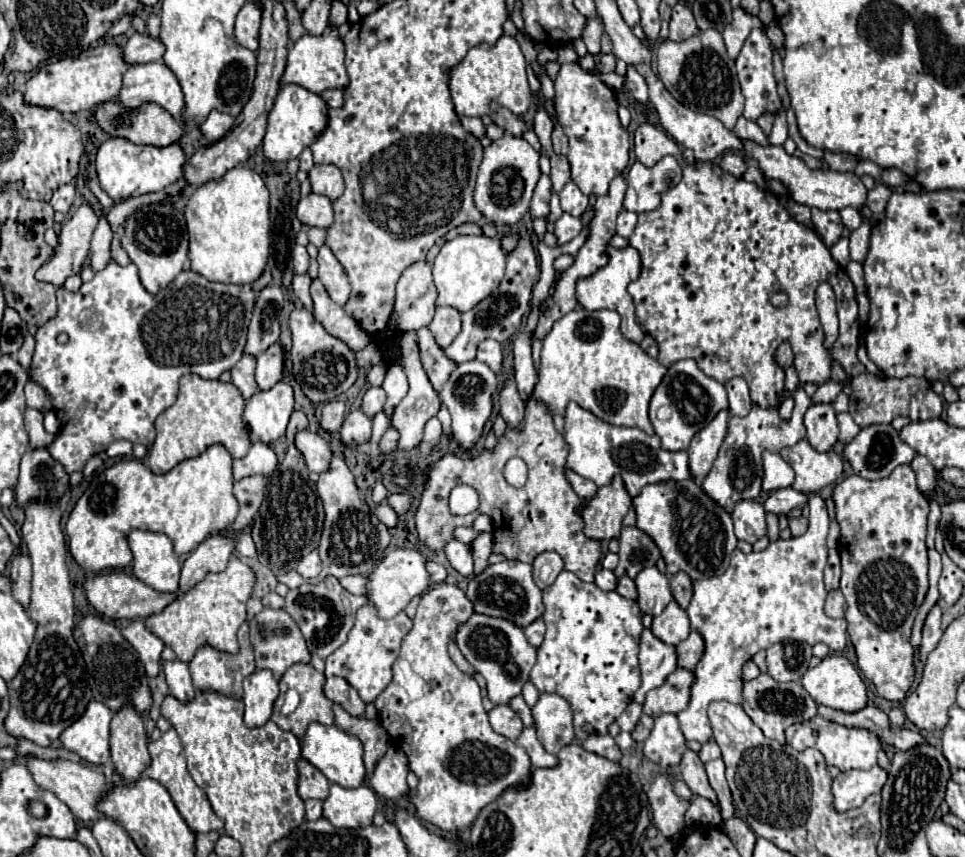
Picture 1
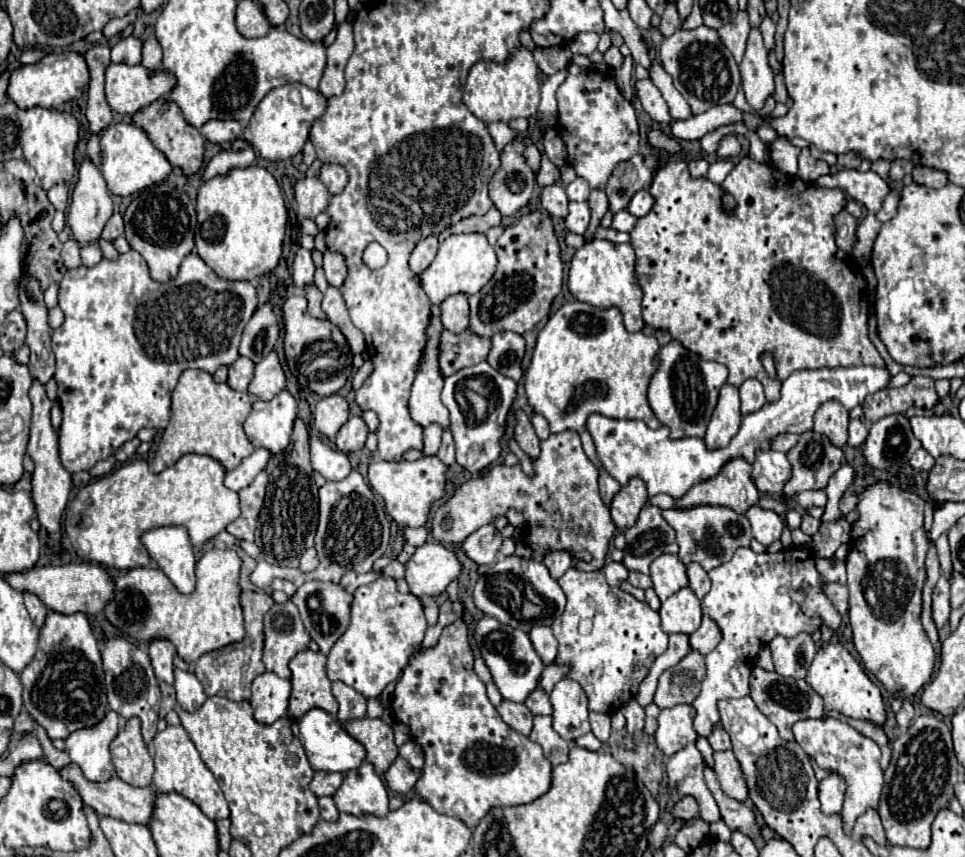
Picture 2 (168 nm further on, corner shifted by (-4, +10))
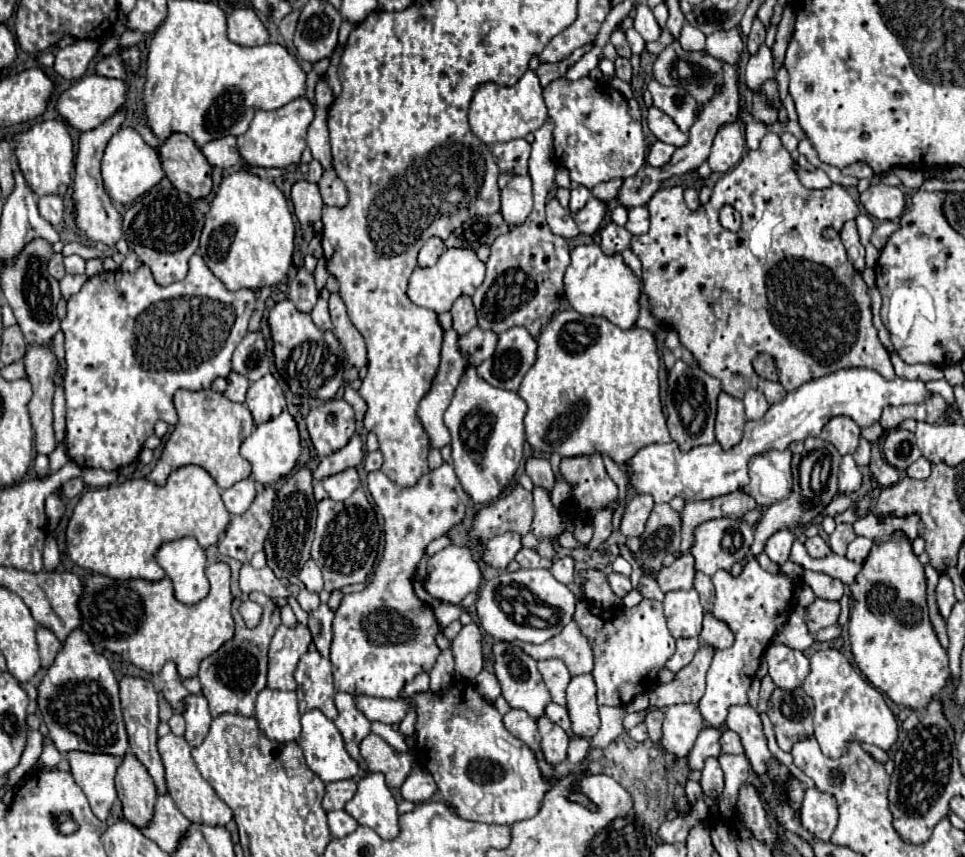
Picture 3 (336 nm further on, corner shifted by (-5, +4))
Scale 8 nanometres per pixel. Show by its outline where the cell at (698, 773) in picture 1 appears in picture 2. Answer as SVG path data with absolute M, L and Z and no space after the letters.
M704 769L704 779L706 779L706 785L708 789L712 791L718 807L720 807L720 813L722 813L722 819L724 823L730 827L730 831L734 829L742 829L742 833L746 833L748 837L754 837L754 841L758 841L760 837L760 825L756 823L756 817L754 817L754 811L750 807L746 807L742 801L734 801L730 797L726 797L716 781L716 775L712 769Z

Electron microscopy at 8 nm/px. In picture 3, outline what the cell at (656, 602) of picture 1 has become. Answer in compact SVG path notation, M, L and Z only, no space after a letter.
M689 553L677 557L669 567L663 567L657 573L657 583L663 593L669 591L681 591L681 589L691 589L693 587L693 577L695 577L695 567L693 559Z

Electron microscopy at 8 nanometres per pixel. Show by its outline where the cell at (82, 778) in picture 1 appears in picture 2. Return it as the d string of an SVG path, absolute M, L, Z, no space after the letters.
M70 765L66 769L60 771L64 779L72 781L76 791L80 793L82 801L86 805L90 805L100 817L106 815L106 817L114 817L114 819L120 819L120 821L126 821L126 823L140 823L140 825L150 825L152 821L152 813L154 813L154 799L156 799L156 793L154 793L154 787L132 787L128 783L124 783L122 779L118 779L116 775L106 781L106 783L90 783L84 779L82 771L78 765Z

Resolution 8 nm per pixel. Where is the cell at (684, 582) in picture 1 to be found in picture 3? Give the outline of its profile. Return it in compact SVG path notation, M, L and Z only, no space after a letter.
M697 571L697 575L695 575L695 589L697 589L699 597L701 597L701 603L703 603L705 611L709 611L709 607L711 607L711 597L713 597L713 583L711 583L711 579L709 579L705 573L701 573L701 571Z

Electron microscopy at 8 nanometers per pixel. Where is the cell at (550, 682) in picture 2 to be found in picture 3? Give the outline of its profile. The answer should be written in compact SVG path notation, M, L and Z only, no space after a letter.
M571 621L559 635L555 635L547 643L534 645L521 641L519 647L537 661L551 658L561 659L573 677L591 673L591 667L593 667L591 647L587 639L583 639L579 627L575 627L575 621Z

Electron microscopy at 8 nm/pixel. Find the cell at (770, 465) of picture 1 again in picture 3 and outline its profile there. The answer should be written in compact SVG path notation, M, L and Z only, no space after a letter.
M767 451L755 455L749 463L749 485L747 493L757 501L759 507L769 507L791 493L791 451Z

